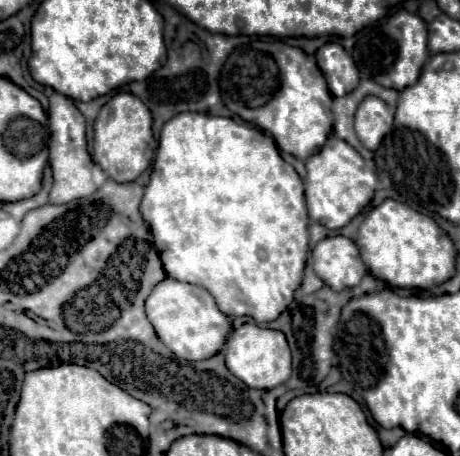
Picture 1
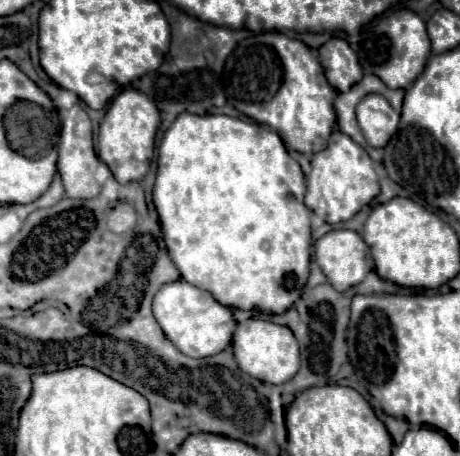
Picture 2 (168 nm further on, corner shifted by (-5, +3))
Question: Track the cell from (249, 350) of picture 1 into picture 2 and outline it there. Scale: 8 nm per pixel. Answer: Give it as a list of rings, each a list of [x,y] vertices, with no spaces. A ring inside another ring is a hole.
[[[248,318],[240,322],[232,338],[232,348],[240,370],[246,370],[246,374],[250,374],[252,378],[258,378],[268,384],[284,384],[292,380],[300,368],[298,340],[294,338],[292,330],[288,326],[280,326],[268,320]]]

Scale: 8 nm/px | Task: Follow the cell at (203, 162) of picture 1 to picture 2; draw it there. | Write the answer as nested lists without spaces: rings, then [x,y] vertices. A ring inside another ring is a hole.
[[[184,112],[166,130],[162,144],[158,148],[158,169],[152,200],[154,200],[154,206],[160,216],[168,254],[186,282],[214,294],[214,298],[220,304],[230,306],[230,308],[240,308],[240,310],[256,308],[256,310],[262,310],[268,314],[282,314],[300,298],[302,288],[310,276],[310,244],[312,244],[310,210],[304,206],[304,192],[306,192],[306,182],[304,182],[304,174],[300,170],[300,164],[286,152],[280,136],[264,124],[244,122],[244,120],[232,118],[232,116],[212,116],[212,114],[196,116],[196,114]]]

